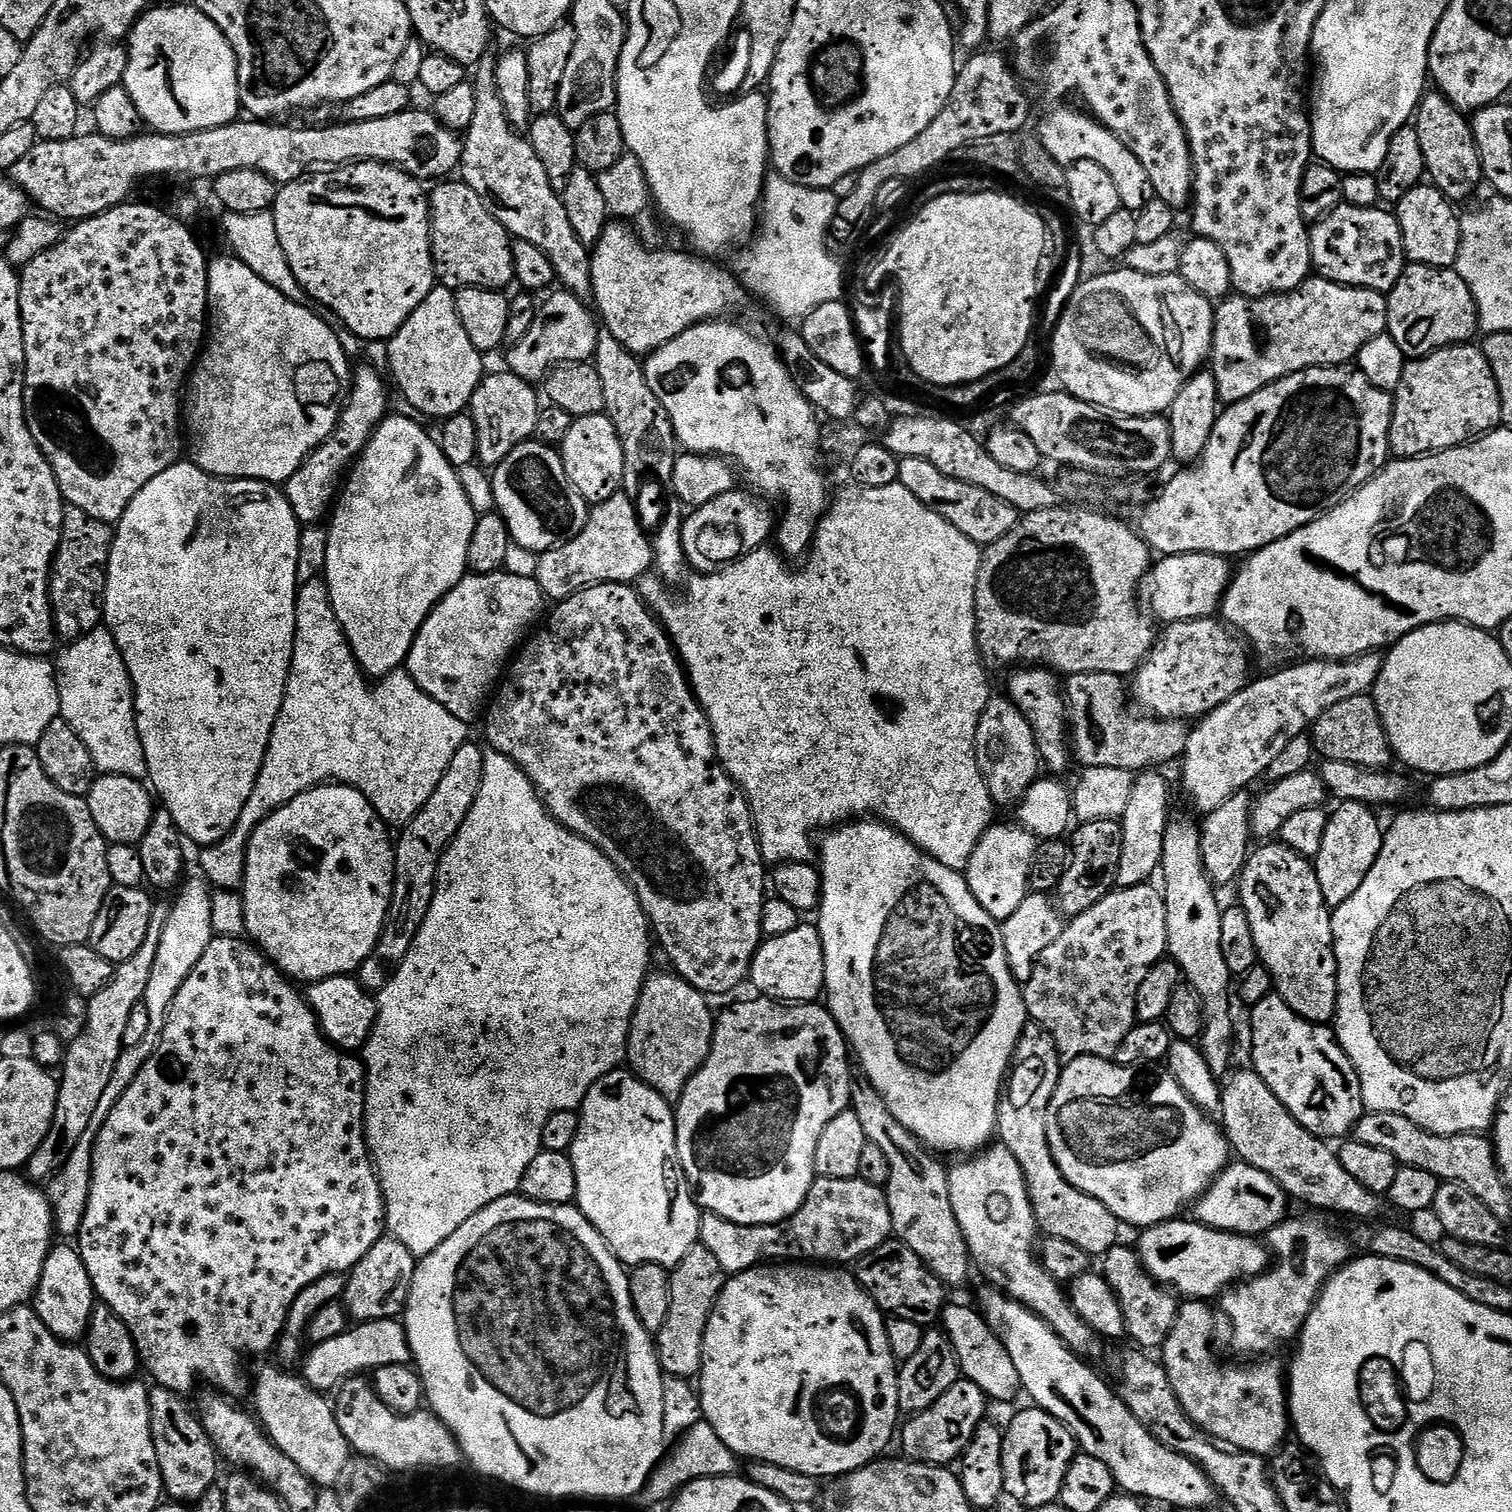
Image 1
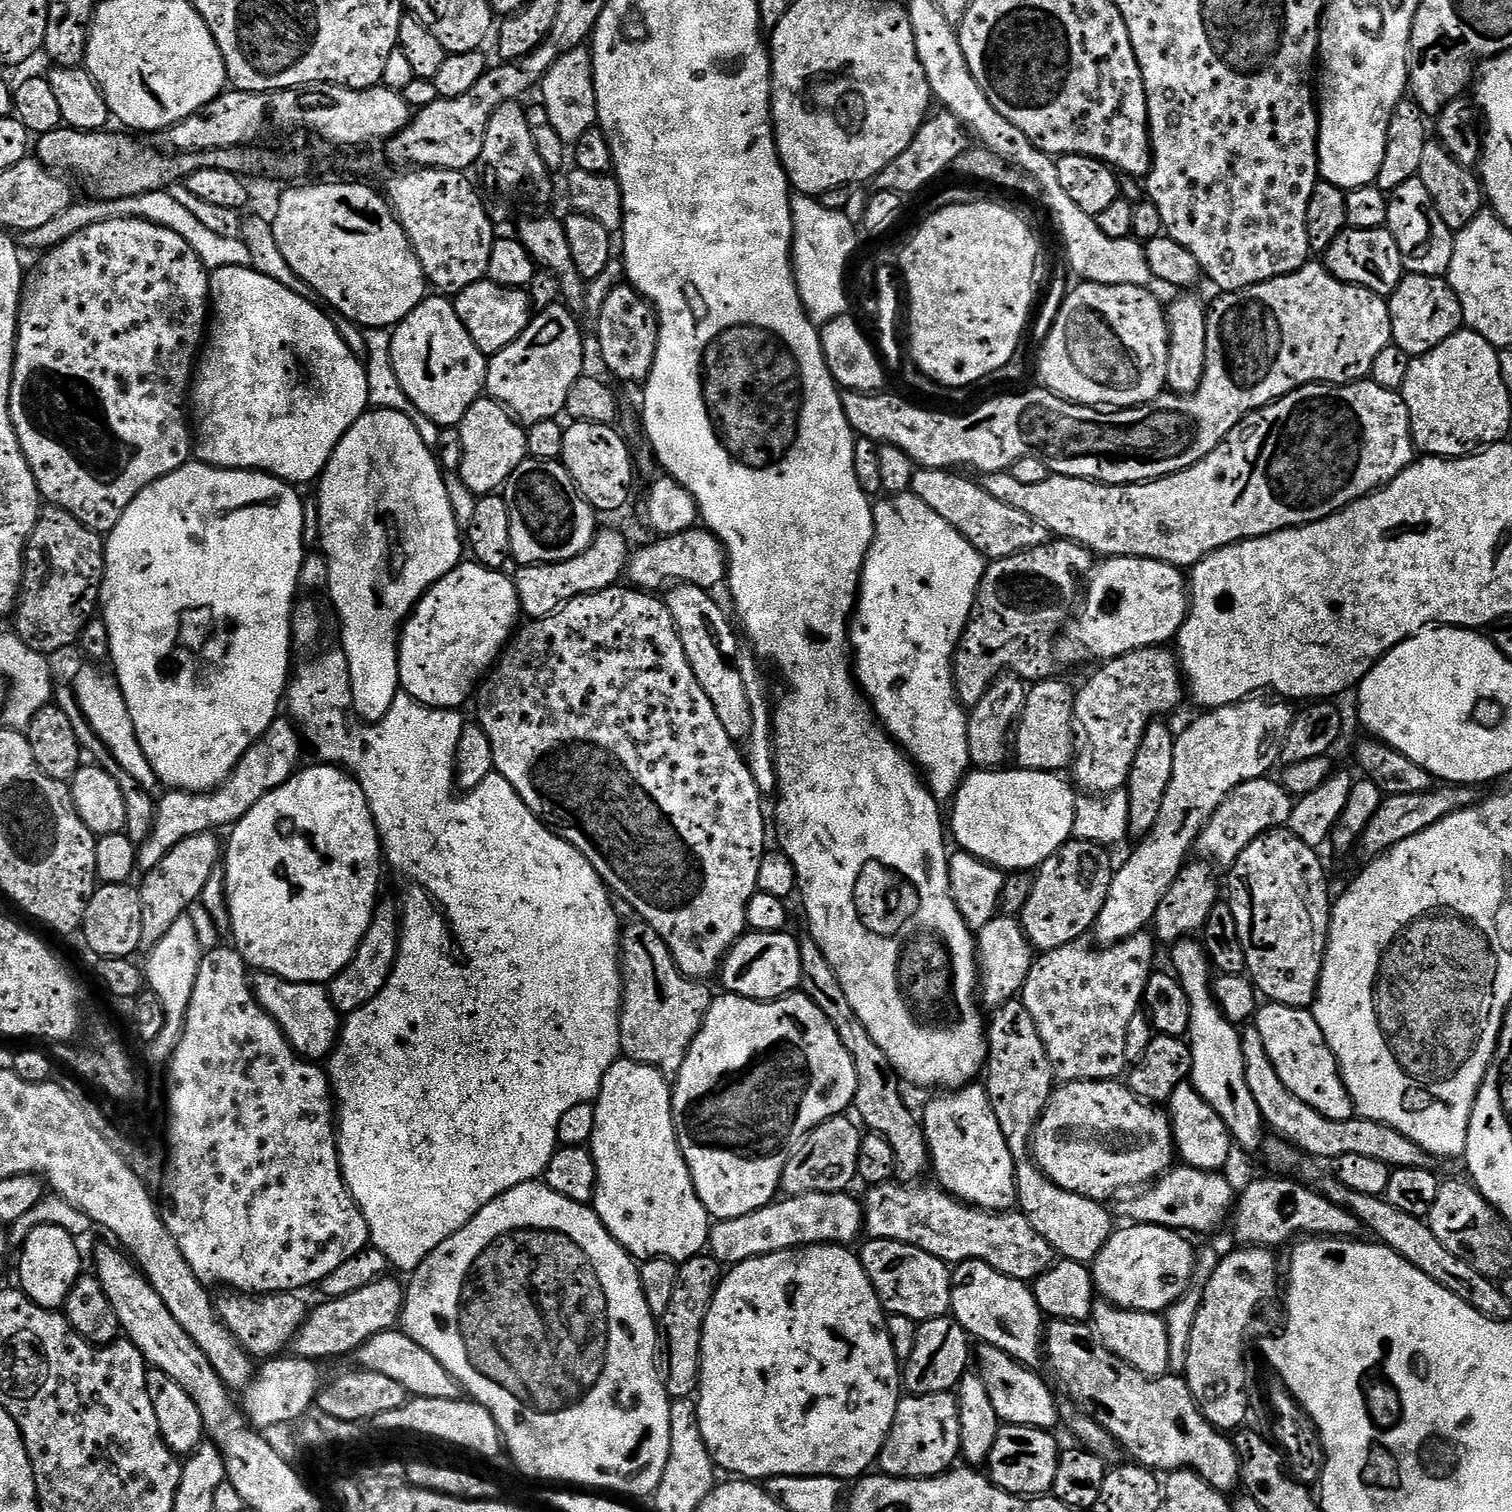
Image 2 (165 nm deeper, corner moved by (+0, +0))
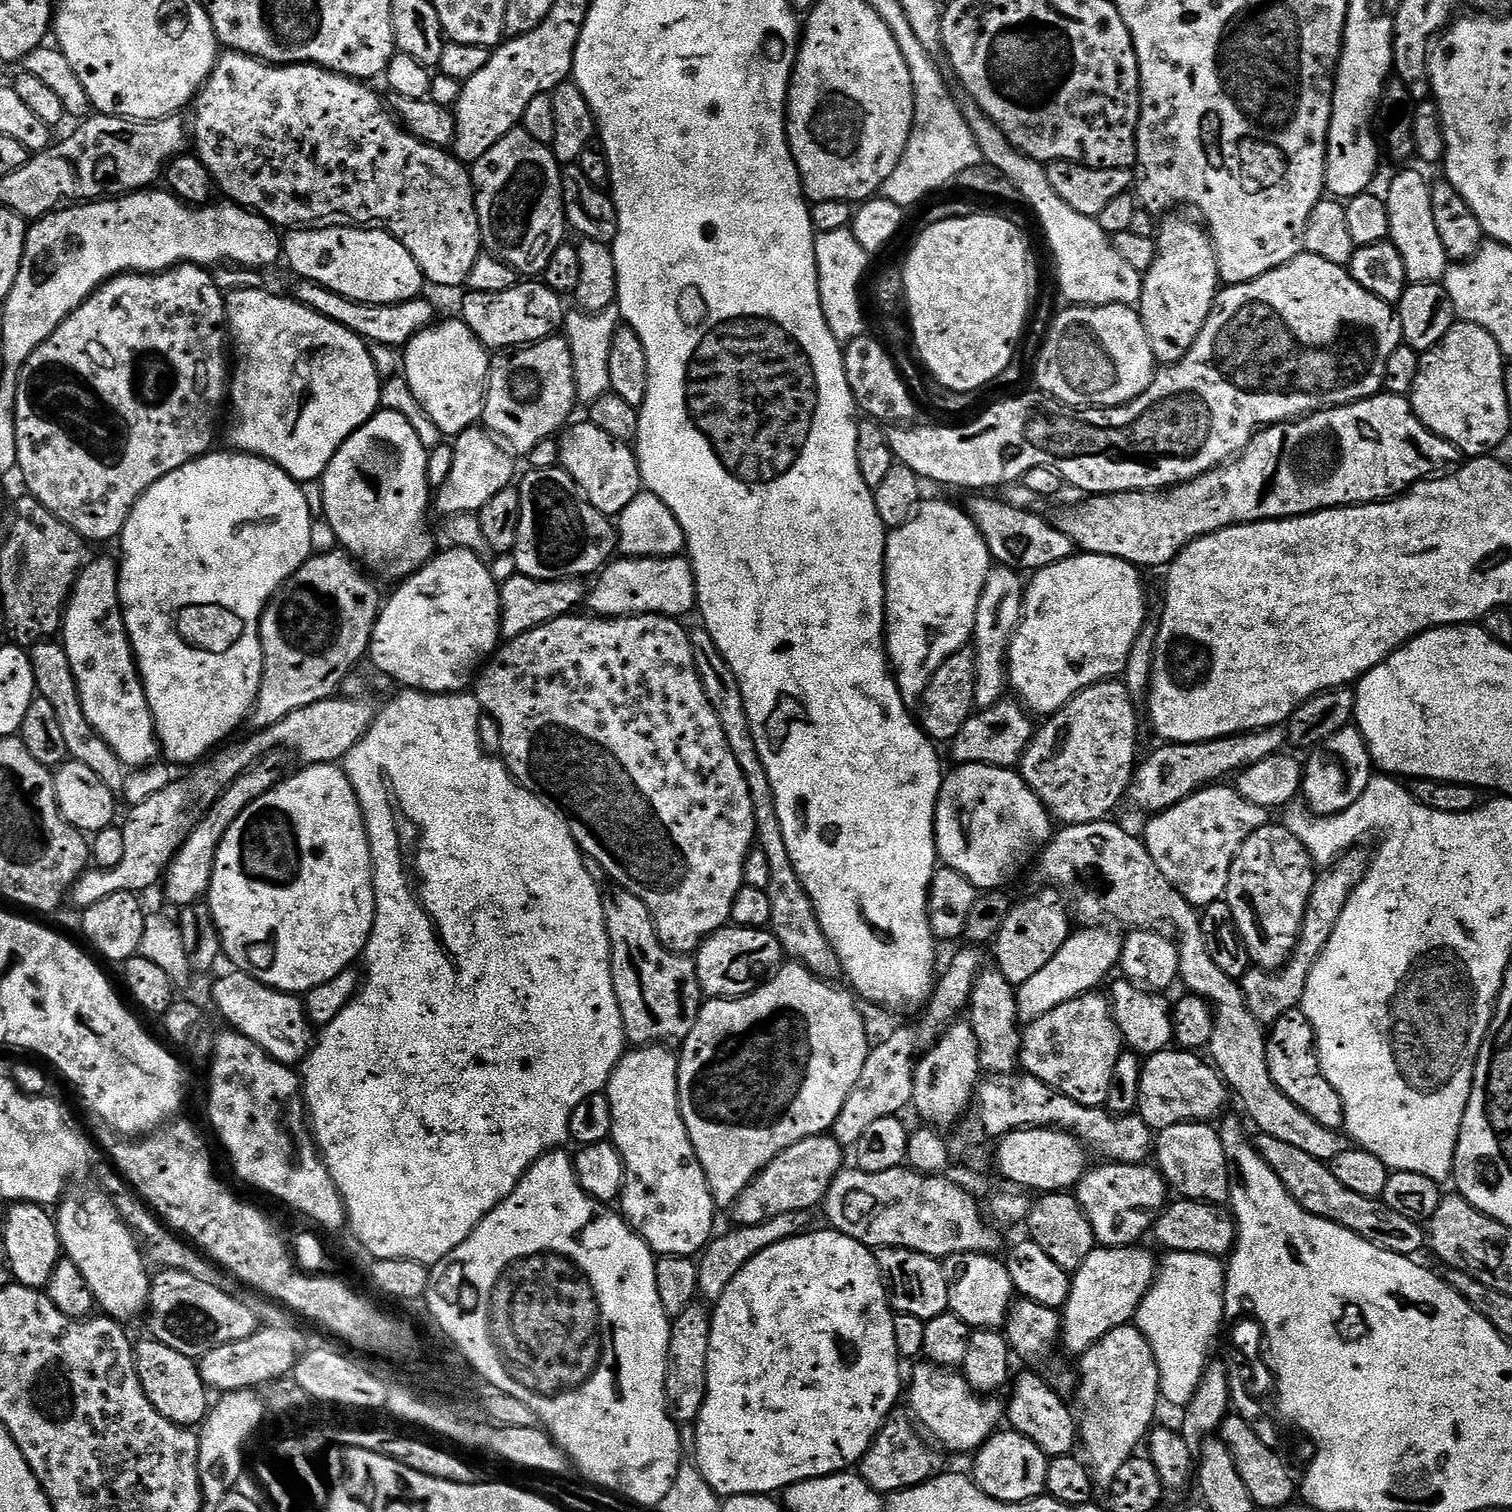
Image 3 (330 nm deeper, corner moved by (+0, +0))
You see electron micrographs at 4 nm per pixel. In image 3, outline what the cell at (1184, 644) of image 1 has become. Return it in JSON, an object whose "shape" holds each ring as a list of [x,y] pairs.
{"shape":[[[1119,679],[1102,680],[1079,692],[1069,704],[1043,721],[1035,729],[1032,741],[1020,757],[1018,771],[1023,780],[1034,790],[1053,821],[1061,825],[1093,824],[1095,820],[1111,817],[1116,803],[1125,799],[1132,782],[1136,756],[1136,732],[1132,729],[1133,701],[1128,698],[1126,686]]]}

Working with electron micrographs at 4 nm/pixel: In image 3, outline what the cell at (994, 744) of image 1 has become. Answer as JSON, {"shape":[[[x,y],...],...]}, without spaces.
{"shape":[[[993,566],[982,586],[982,594],[978,598],[978,610],[974,614],[974,630],[970,641],[970,647],[976,653],[974,702],[977,709],[994,706],[1005,699],[1009,691],[1008,647],[1012,641],[1012,635],[1020,625],[1020,618],[1024,611],[1025,591],[1026,584],[1021,573],[1014,568],[1003,566]]]}

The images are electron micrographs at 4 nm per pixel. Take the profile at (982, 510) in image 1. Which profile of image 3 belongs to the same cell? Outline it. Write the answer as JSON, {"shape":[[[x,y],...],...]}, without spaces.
{"shape":[[[980,494],[977,500],[972,500],[966,504],[966,511],[972,517],[976,524],[977,530],[982,534],[982,538],[986,542],[988,552],[991,554],[993,561],[997,565],[1014,568],[1021,574],[1031,574],[1038,568],[1046,566],[1054,566],[1054,562],[1062,562],[1066,558],[1070,558],[1074,554],[1074,545],[1070,538],[1066,538],[1066,534],[1062,534],[1062,530],[1056,528],[1055,523],[1044,521],[1043,515],[1034,512],[1023,512],[1014,506],[1005,504],[1003,499],[987,500],[987,495]]]}

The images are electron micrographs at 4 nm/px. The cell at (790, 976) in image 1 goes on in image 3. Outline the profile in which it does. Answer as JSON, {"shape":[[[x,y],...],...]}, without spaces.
{"shape":[[[725,926],[708,937],[694,953],[700,991],[708,998],[746,996],[781,963],[783,956],[782,946],[771,930]]]}

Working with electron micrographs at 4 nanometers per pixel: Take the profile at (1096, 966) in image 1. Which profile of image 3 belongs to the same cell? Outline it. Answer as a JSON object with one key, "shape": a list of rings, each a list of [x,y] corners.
{"shape":[[[1093,990],[1054,1006],[1054,1010],[1042,1014],[1023,1029],[1020,1041],[1023,1071],[1087,1108],[1105,1107],[1111,1074],[1122,1051],[1109,997],[1100,994]]]}

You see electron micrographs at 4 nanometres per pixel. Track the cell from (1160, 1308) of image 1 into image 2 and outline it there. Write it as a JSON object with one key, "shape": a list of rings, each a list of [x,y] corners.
{"shape":[[[1100,1298],[1092,1305],[1090,1323],[1098,1337],[1099,1343],[1110,1349],[1122,1362],[1134,1366],[1147,1376],[1169,1375],[1172,1363],[1170,1362],[1170,1336],[1168,1323],[1159,1312],[1139,1312],[1126,1310],[1116,1304],[1109,1304]]]}

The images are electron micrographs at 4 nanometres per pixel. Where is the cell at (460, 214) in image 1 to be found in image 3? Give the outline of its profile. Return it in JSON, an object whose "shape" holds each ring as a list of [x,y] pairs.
{"shape":[[[225,51],[217,59],[210,78],[200,88],[194,101],[196,117],[190,120],[190,144],[194,154],[202,162],[210,174],[213,185],[218,189],[221,197],[227,198],[233,204],[249,209],[264,216],[280,230],[295,230],[328,222],[337,212],[345,216],[345,221],[356,226],[379,226],[389,232],[418,262],[425,281],[429,285],[437,284],[440,288],[456,288],[467,285],[470,270],[474,270],[474,262],[482,255],[480,242],[480,227],[476,213],[476,194],[472,191],[472,178],[469,169],[455,155],[445,149],[435,148],[424,144],[417,136],[412,136],[392,115],[386,107],[385,101],[380,100],[378,93],[367,83],[352,80],[348,76],[341,76],[339,72],[331,72],[328,68],[319,68],[317,64],[268,64],[265,60],[255,60],[244,52]]]}

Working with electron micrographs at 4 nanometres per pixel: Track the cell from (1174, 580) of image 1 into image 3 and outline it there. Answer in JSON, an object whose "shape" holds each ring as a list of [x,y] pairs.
{"shape":[[[1093,552],[1073,554],[1062,562],[1054,562],[1054,566],[1038,568],[1031,573],[1024,593],[1020,625],[1008,647],[1007,663],[1011,691],[1017,692],[1019,703],[1029,713],[1047,718],[1069,704],[1082,690],[1123,673],[1126,658],[1149,619],[1140,575],[1141,569],[1129,560]]]}

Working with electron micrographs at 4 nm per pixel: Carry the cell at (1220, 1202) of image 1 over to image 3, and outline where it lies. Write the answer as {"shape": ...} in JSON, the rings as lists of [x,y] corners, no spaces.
{"shape":[[[1100,1162],[1100,1165],[1089,1167],[1074,1189],[1076,1201],[1082,1206],[1086,1218],[1090,1222],[1090,1230],[1094,1230],[1097,1245],[1105,1248],[1127,1248],[1135,1245],[1144,1235],[1149,1235],[1150,1229],[1155,1225],[1156,1218],[1164,1205],[1169,1203],[1170,1189],[1160,1173],[1159,1167],[1151,1163],[1142,1164],[1114,1164]]]}

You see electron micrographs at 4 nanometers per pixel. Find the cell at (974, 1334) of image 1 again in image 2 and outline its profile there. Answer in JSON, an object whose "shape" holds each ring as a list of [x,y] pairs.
{"shape":[[[980,1344],[975,1349],[974,1360],[978,1365],[980,1377],[986,1382],[986,1390],[990,1393],[990,1402],[994,1402],[994,1410],[998,1410],[998,1418],[1004,1424],[1017,1424],[1027,1428],[1055,1429],[1060,1420],[1060,1412],[1056,1409],[1056,1400],[1048,1389],[1048,1384],[1031,1367],[1017,1362],[1010,1354],[998,1350],[989,1344]]]}

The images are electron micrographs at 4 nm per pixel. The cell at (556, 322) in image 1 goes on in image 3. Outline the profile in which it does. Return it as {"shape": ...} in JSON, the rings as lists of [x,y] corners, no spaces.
{"shape":[[[553,334],[544,340],[539,340],[536,344],[527,345],[511,354],[501,356],[504,356],[501,360],[493,359],[490,364],[484,393],[482,424],[493,437],[503,441],[517,457],[520,455],[520,458],[524,458],[530,450],[534,450],[534,446],[538,446],[538,442],[553,439],[573,419],[571,418],[572,407],[577,407],[578,401],[571,348],[563,335]]]}

